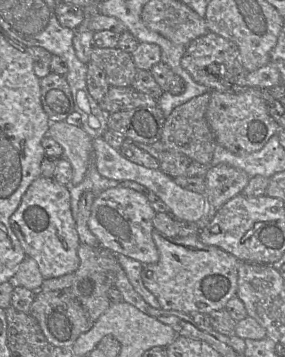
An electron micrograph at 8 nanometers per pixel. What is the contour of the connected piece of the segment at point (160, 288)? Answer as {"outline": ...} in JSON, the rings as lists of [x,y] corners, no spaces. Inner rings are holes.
{"outline":[[[153,230],[152,238],[159,260],[143,266],[142,281],[163,310],[209,314],[225,309],[227,302],[236,296],[240,261],[234,255],[204,244],[199,235],[166,237]]]}

